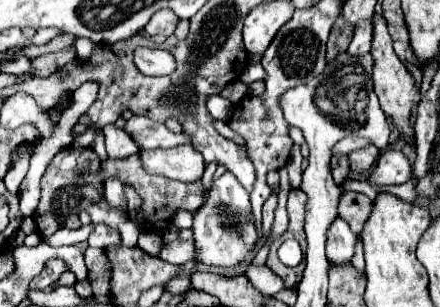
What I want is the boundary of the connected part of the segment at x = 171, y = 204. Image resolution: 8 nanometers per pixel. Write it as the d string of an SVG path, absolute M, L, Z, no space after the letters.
M131 155L125 159L107 159L101 163L101 169L97 173L89 173L83 171L81 173L83 181L89 185L95 185L103 191L103 185L109 177L117 177L123 185L129 185L135 189L135 193L141 197L141 209L143 209L143 231L145 233L157 233L157 235L165 235L173 215L183 209L183 211L197 211L203 205L203 185L201 181L193 181L193 183L181 183L181 181L173 181L173 179L163 179L163 177L153 177L149 175L143 167L141 167L141 159L139 155Z

